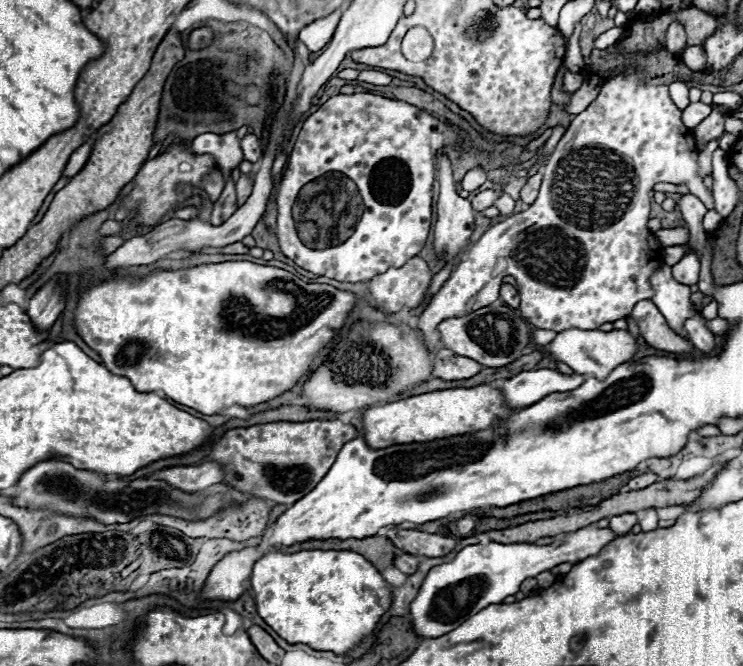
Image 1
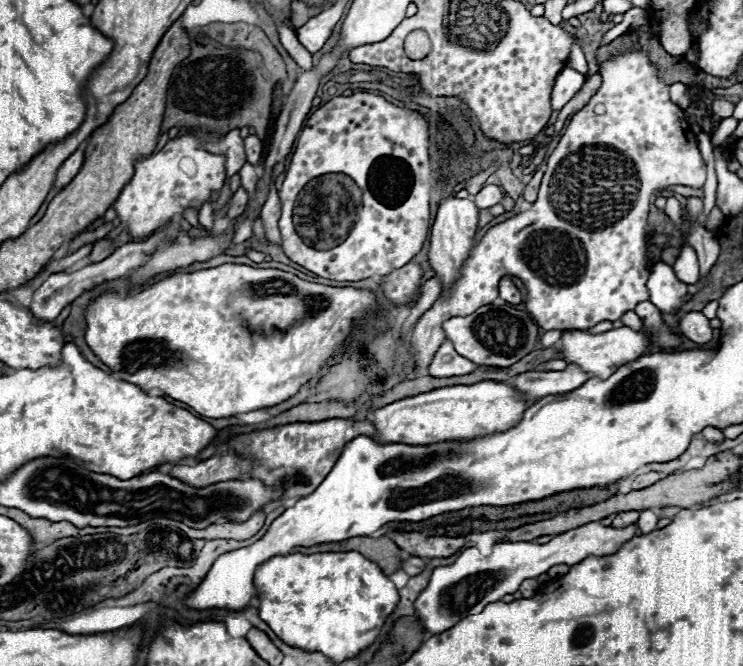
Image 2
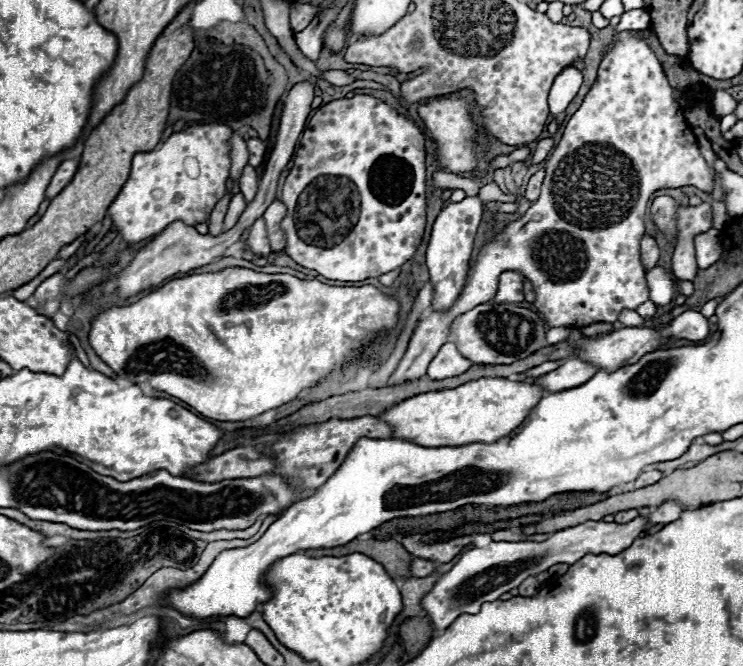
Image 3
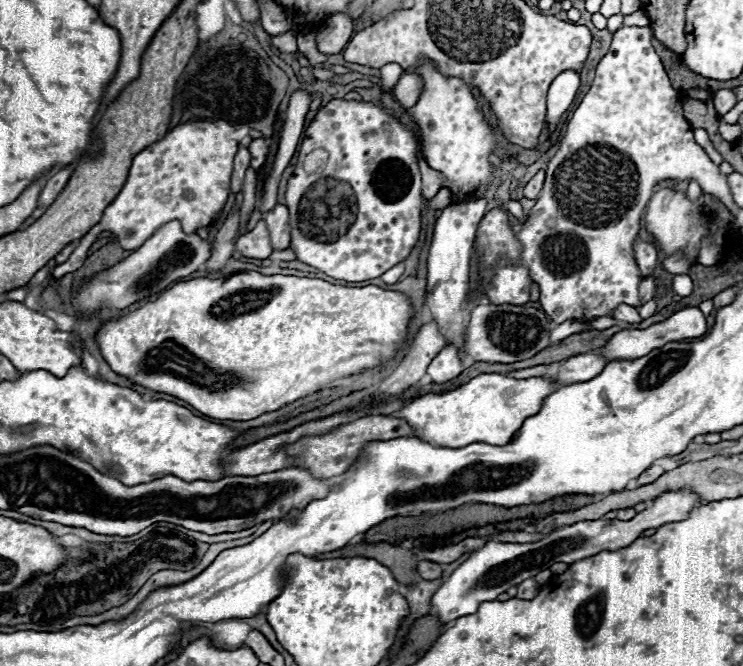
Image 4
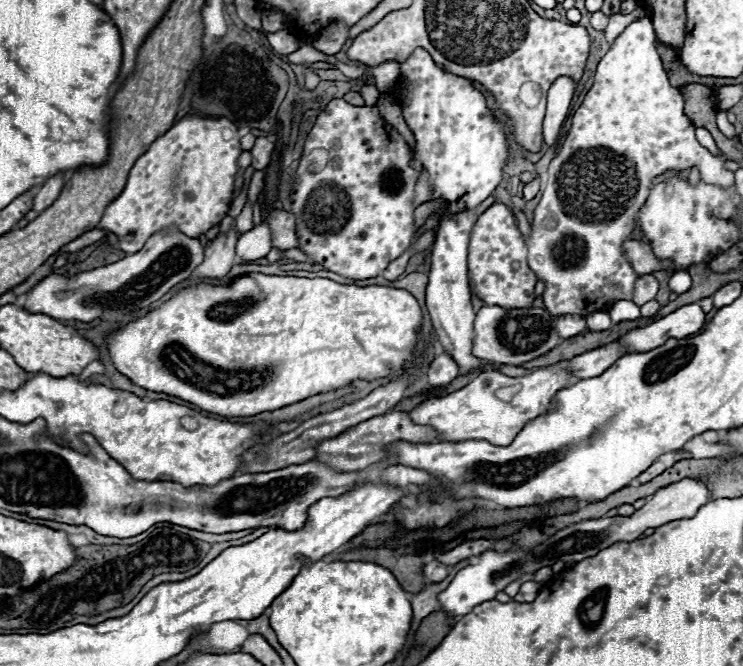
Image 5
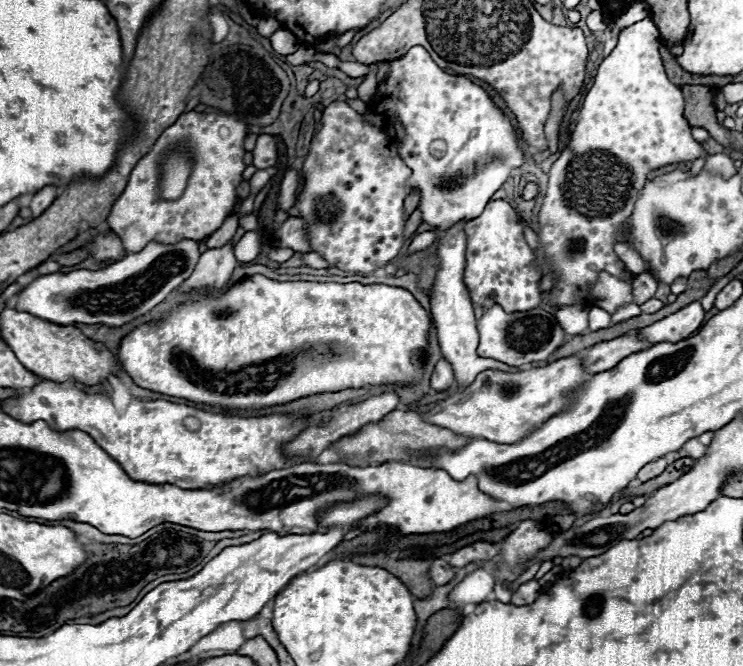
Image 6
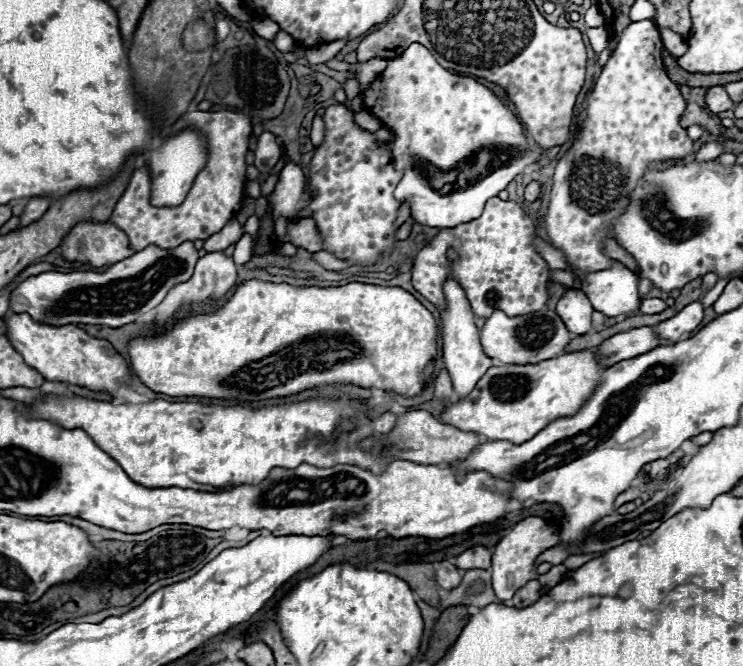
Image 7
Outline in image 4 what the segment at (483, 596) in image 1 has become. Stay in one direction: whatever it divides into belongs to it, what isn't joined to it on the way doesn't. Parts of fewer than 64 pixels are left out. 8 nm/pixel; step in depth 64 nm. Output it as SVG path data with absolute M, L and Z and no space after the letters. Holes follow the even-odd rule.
M664 492L654 500L650 508L636 514L632 520L584 520L572 526L558 528L534 544L504 544L504 542L486 542L480 550L468 554L468 558L448 576L448 580L434 592L430 604L440 624L448 624L464 614L474 614L482 602L496 600L498 594L504 594L508 588L518 586L526 578L534 578L538 572L550 568L556 562L574 564L582 558L594 556L604 550L620 550L630 546L644 530L658 528L668 522L680 522L688 512L700 504L700 498L692 492Z

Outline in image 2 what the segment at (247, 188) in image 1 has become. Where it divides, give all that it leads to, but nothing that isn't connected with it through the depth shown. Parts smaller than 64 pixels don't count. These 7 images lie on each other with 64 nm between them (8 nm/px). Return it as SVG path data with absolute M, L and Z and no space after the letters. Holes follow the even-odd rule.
M240 186L240 188L234 192L234 196L232 196L232 204L230 204L228 218L232 220L232 218L236 218L238 214L242 214L242 212L244 212L244 208L246 208L246 204L248 204L248 200L250 200L248 192Z

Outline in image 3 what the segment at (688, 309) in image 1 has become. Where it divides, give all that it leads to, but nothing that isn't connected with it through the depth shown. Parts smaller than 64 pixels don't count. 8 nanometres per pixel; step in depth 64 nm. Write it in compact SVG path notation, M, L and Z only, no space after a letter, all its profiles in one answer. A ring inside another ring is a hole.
M654 266L648 270L648 288L650 288L650 300L656 306L668 306L676 296L680 296L680 286L676 280L670 278L670 272L662 266Z

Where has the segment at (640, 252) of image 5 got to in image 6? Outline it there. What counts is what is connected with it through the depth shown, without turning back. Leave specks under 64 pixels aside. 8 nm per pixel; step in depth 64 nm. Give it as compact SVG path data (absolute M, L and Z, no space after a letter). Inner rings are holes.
M618 242L614 246L618 258L626 264L626 268L634 275L638 275L642 272L647 271L648 264L642 260L642 256L638 254L636 248L632 248L628 242Z

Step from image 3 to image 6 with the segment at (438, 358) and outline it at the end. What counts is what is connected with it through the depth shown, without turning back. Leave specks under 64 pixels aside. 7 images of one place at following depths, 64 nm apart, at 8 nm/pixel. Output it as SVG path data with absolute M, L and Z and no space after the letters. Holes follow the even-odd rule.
M440 358L438 364L436 364L436 368L434 368L434 372L432 372L432 376L430 376L430 386L434 390L442 392L442 390L448 390L452 382L454 382L454 370L452 370L450 362L446 362L444 358Z

